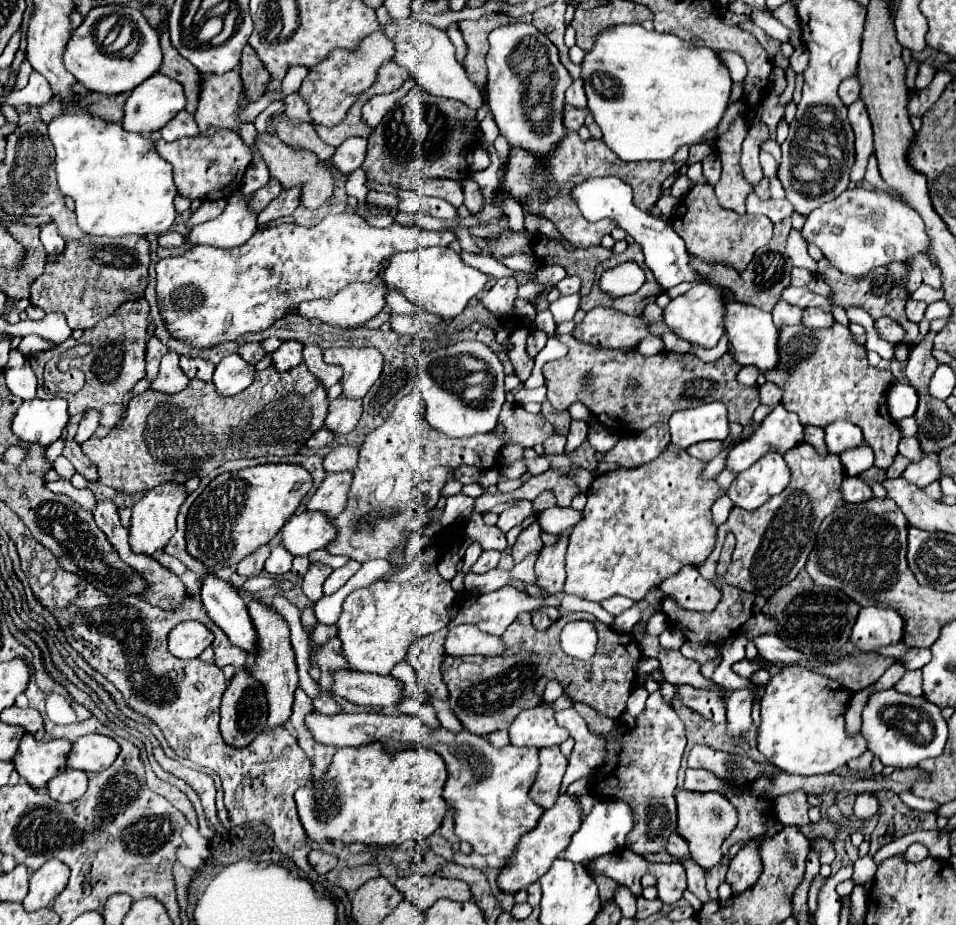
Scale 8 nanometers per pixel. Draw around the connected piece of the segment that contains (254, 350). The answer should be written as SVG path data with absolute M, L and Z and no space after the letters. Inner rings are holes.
M245 342L239 346L239 354L249 362L249 364L257 364L263 356L265 356L265 350L255 344L255 342Z

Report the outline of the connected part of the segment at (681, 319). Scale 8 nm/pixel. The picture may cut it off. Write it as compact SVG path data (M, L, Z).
M695 284L689 292L669 302L669 306L665 308L665 324L671 326L671 330L683 340L713 348L725 332L725 312L727 292L723 288L717 288L715 284Z

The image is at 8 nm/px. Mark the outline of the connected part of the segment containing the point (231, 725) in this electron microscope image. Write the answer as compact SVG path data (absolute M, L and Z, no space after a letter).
M247 668L235 672L221 700L221 734L225 742L231 746L247 746L259 732L267 728L267 716L269 716L269 706L261 682L255 680Z

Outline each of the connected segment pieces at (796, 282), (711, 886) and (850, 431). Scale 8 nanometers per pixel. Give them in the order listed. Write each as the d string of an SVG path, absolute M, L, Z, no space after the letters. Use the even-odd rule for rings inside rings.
M793 268L791 270L791 286L807 286L813 278L813 272L805 268Z
M717 864L709 870L705 870L705 876L707 876L707 890L709 890L709 896L713 900L717 900L717 888L719 884L725 880L725 872L727 872L727 866L725 864Z
M837 420L825 428L825 442L831 454L841 454L849 448L855 448L857 444L863 444L863 432L845 420Z

